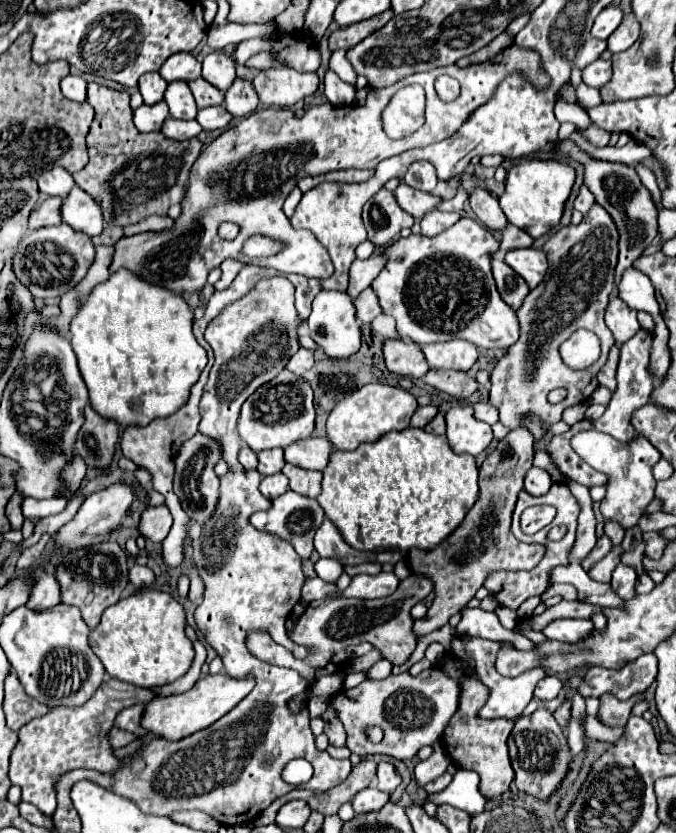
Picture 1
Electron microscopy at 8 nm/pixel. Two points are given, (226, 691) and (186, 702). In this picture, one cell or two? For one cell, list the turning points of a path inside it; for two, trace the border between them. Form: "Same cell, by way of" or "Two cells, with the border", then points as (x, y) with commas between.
Same cell, by way of (206, 697)

